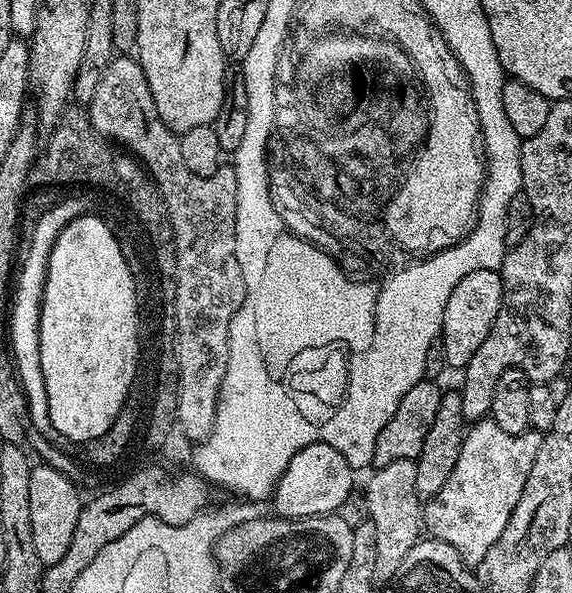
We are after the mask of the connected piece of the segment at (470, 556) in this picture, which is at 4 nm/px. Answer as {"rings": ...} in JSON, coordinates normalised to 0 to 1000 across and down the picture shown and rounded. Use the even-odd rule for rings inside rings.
{"rings":[[[858,705],[832,710],[815,727],[813,744],[802,759],[802,779],[795,779],[795,793],[788,793],[788,806],[781,806],[781,820],[760,833],[740,857],[740,884],[748,902],[759,911],[781,914],[797,931],[801,941],[816,954],[832,954],[844,948],[844,934],[865,921],[872,901],[879,901],[900,853],[907,847],[907,833],[914,833],[914,820],[921,815],[921,799],[928,799],[928,779],[935,779],[935,766],[942,766],[948,730],[930,725],[913,735],[886,732]]]}

